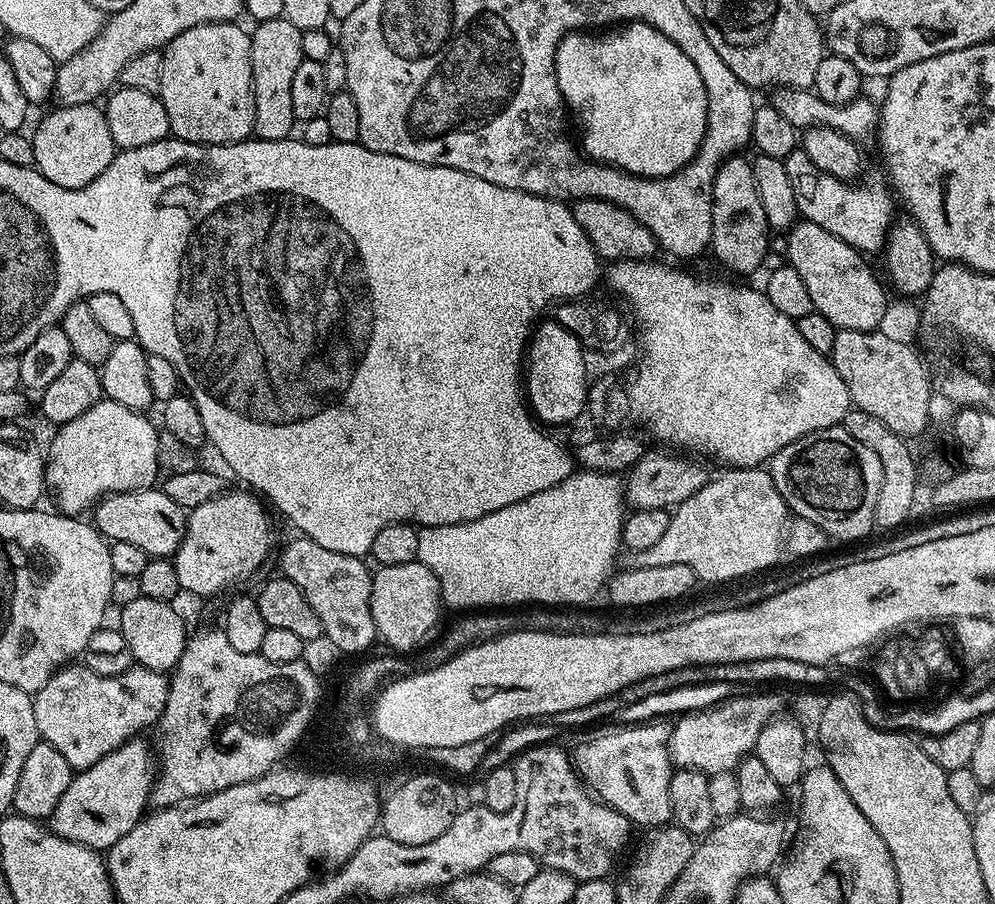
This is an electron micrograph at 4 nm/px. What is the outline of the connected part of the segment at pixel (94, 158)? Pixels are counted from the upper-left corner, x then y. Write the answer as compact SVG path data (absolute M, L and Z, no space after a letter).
M96 104L56 106L53 109L53 112L37 126L36 133L31 133L30 136L34 146L34 167L37 172L50 178L50 182L54 182L54 186L81 188L94 182L94 178L98 178L98 174L102 174L102 170L106 170L106 166L110 166L110 162L117 154L118 149L110 134L110 126L104 117L103 107Z

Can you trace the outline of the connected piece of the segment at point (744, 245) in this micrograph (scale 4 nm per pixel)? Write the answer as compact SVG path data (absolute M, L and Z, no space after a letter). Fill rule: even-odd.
M737 154L722 162L714 178L712 191L712 242L713 252L732 272L756 272L768 252L770 229L758 198L758 182L754 182L752 160Z

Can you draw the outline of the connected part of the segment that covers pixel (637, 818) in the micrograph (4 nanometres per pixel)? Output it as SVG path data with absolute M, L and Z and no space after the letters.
M647 722L620 726L617 729L617 732L604 732L593 740L584 740L577 746L576 752L574 751L576 773L600 803L618 810L618 814L625 816L633 825L645 824L644 828L648 830L667 825L672 820L670 778L674 771L674 765L668 753L671 727L664 722Z

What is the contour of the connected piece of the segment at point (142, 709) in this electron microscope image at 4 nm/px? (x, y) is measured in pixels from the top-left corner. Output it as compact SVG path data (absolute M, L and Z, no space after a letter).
M65 666L52 675L32 696L32 705L40 740L54 746L72 769L83 770L159 721L166 706L169 677L139 666L113 676L94 674L83 666L72 667L76 666Z

